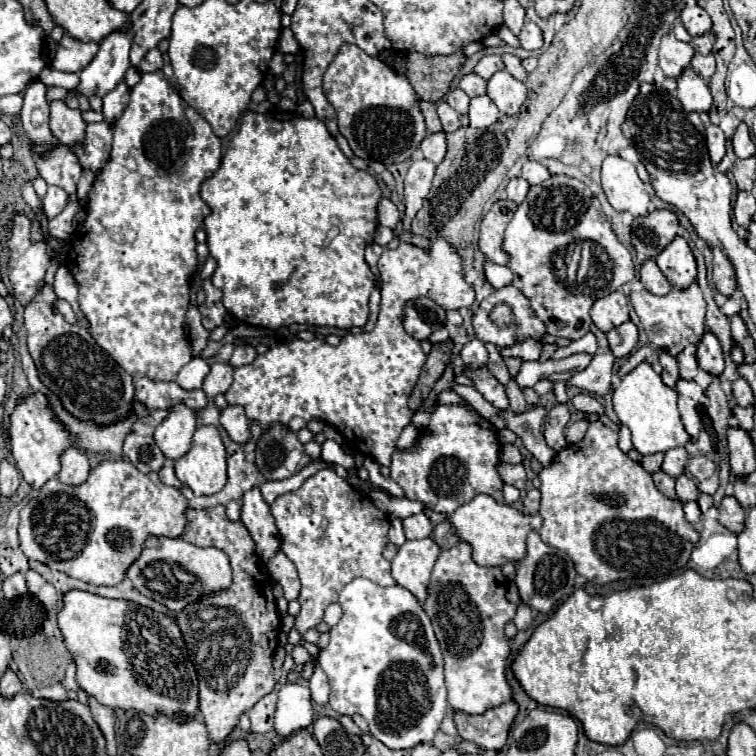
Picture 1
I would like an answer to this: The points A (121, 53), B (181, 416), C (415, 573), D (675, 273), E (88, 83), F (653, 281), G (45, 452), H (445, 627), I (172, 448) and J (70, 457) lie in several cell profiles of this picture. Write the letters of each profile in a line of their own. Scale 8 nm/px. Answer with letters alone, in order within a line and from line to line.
A E
B I
C
D
F
G
H
J

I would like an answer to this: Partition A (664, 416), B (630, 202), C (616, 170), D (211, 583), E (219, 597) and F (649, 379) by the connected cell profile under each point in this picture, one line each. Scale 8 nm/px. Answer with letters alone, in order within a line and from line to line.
A F
B C
D
E

